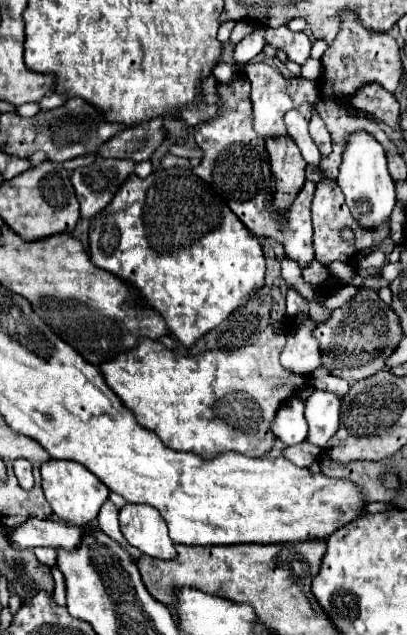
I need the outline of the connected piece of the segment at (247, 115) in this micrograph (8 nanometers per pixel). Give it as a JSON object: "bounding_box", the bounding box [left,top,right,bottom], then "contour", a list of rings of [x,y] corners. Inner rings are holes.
{"bounding_box":[192,73,316,267],"contour":[[[238,73],[230,83],[218,83],[218,113],[214,119],[206,123],[198,123],[194,127],[194,141],[204,151],[202,163],[192,171],[204,179],[216,193],[224,197],[228,207],[234,215],[256,235],[280,241],[288,259],[296,261],[300,267],[306,267],[314,261],[314,247],[312,247],[312,219],[310,219],[310,203],[316,191],[316,183],[306,181],[299,195],[286,213],[290,221],[282,221],[274,213],[272,205],[272,173],[268,151],[254,135],[252,129],[252,103],[250,103],[250,81],[244,73]]]}

